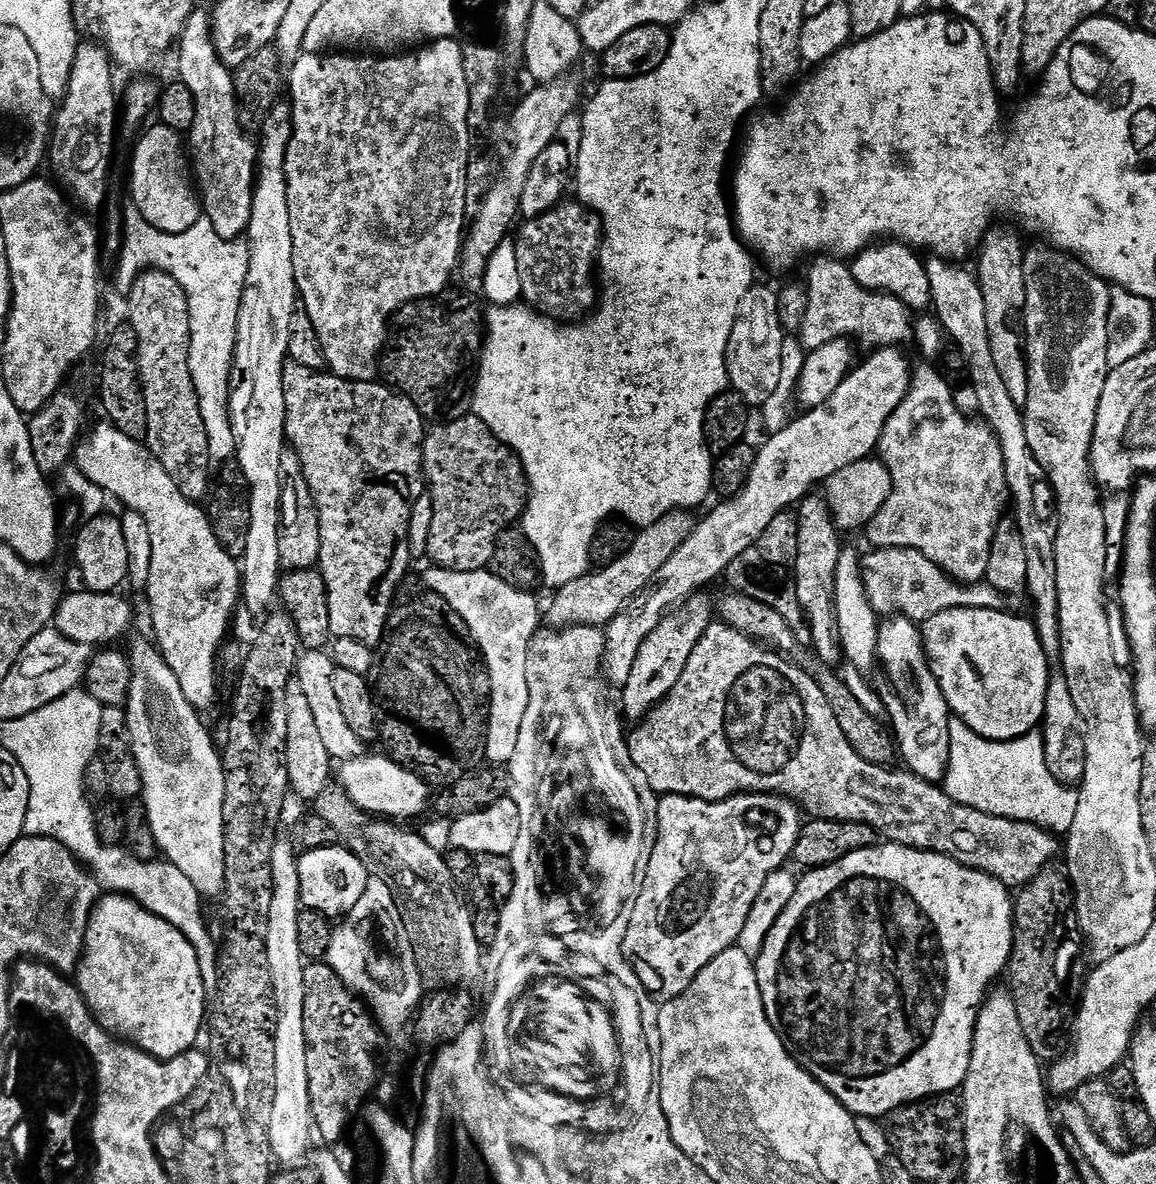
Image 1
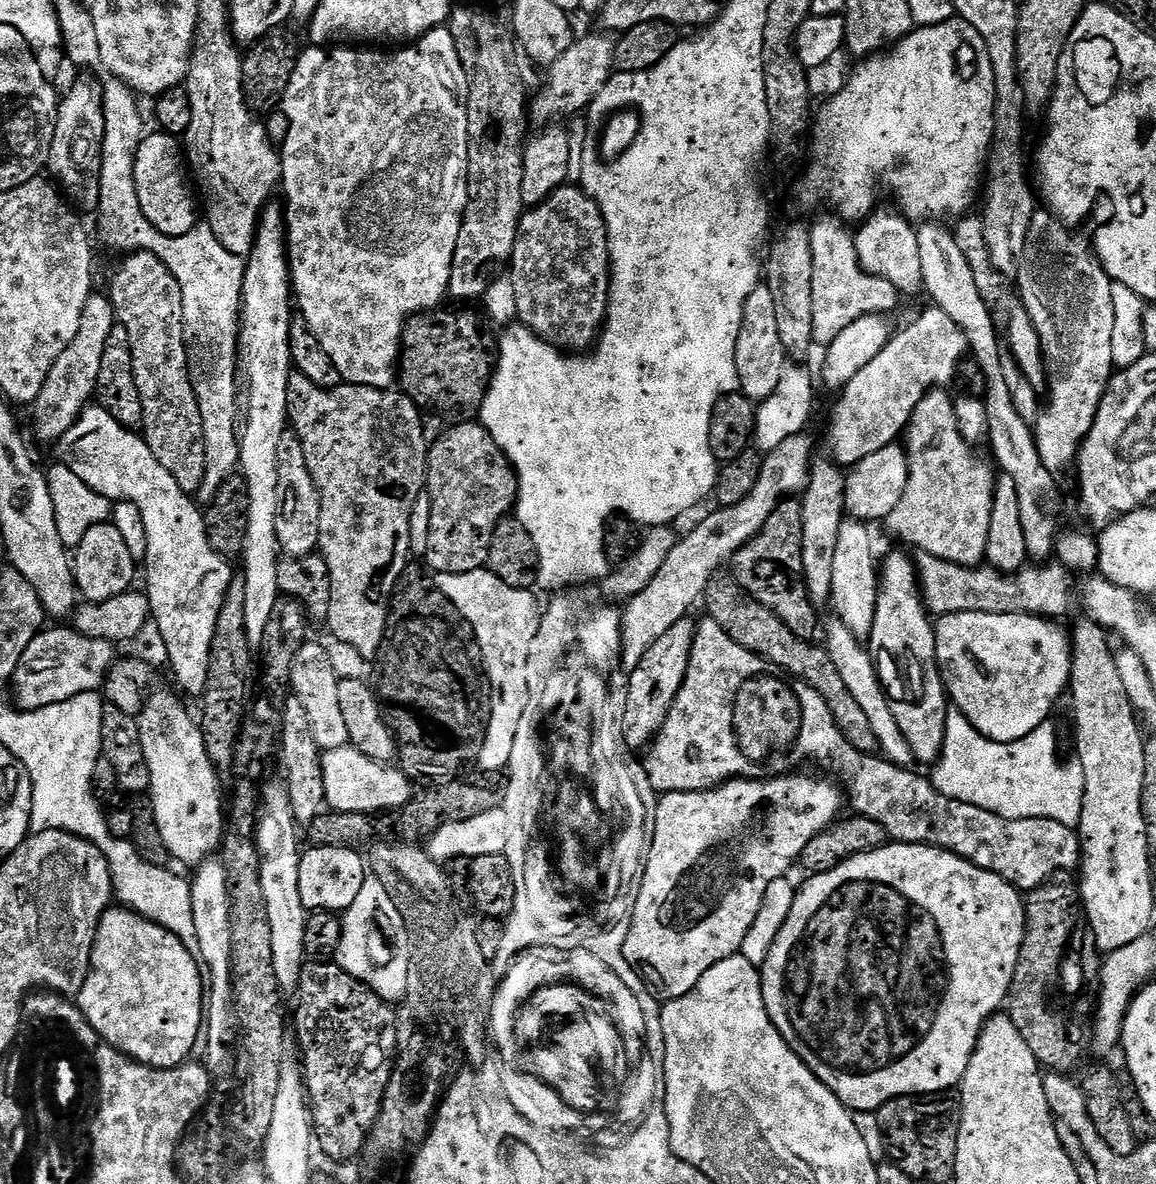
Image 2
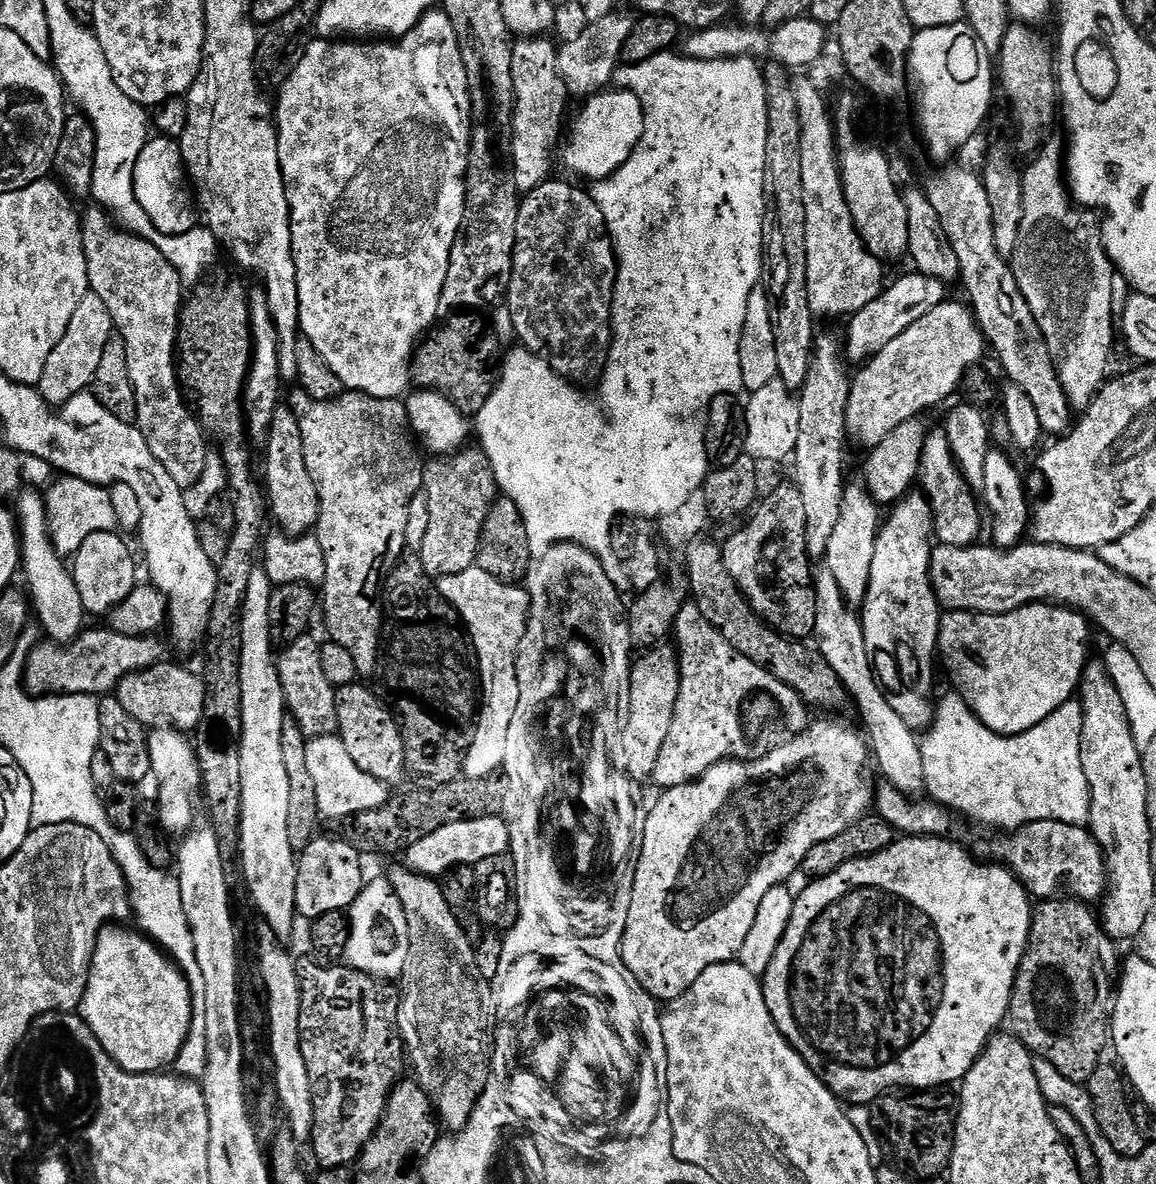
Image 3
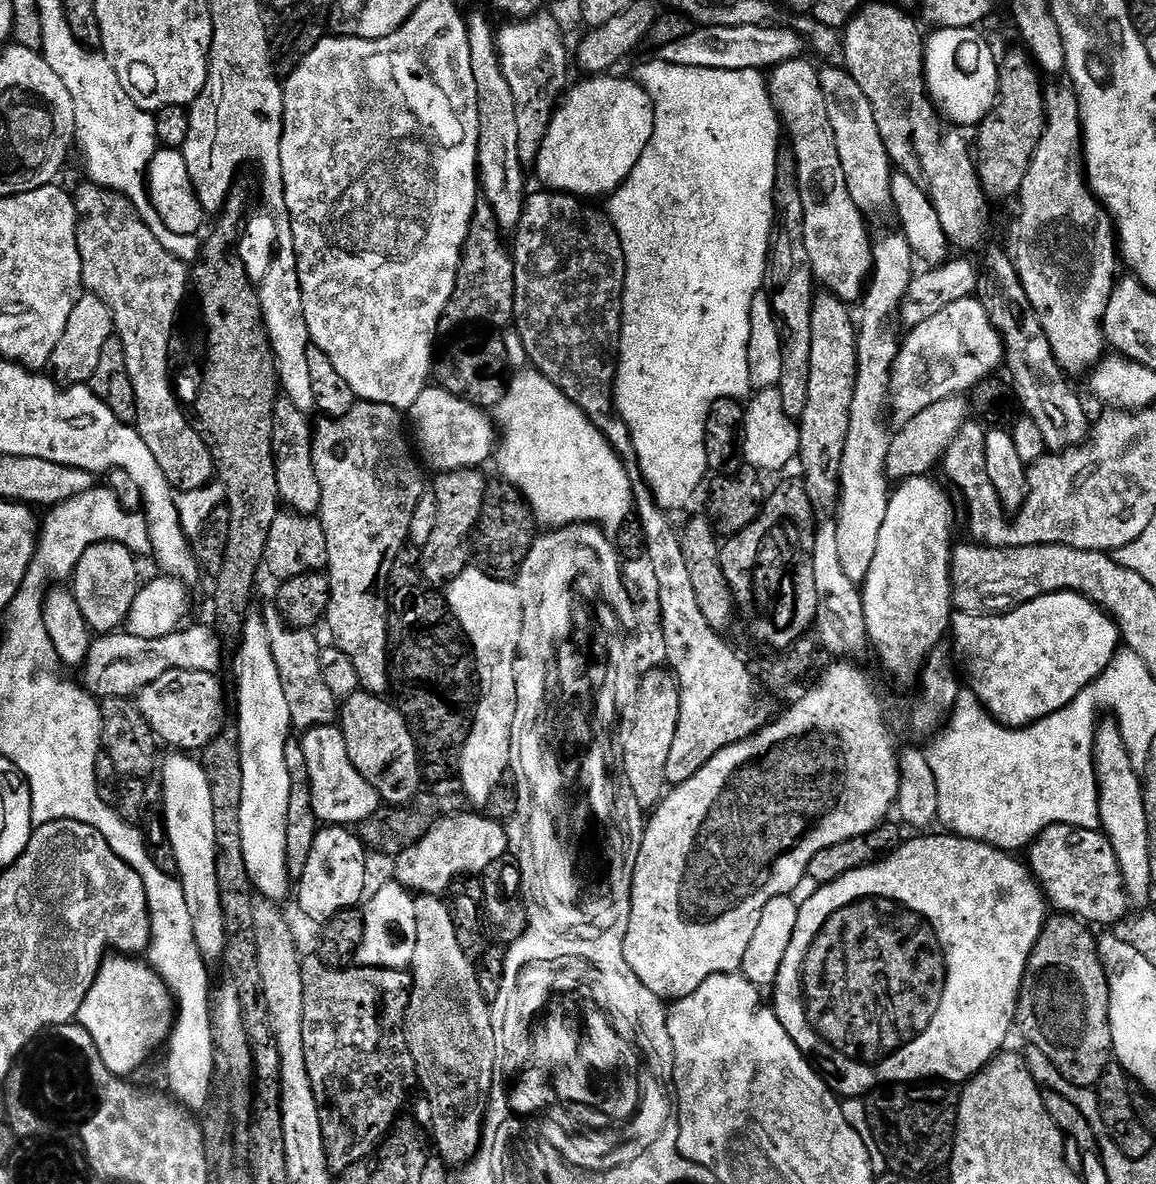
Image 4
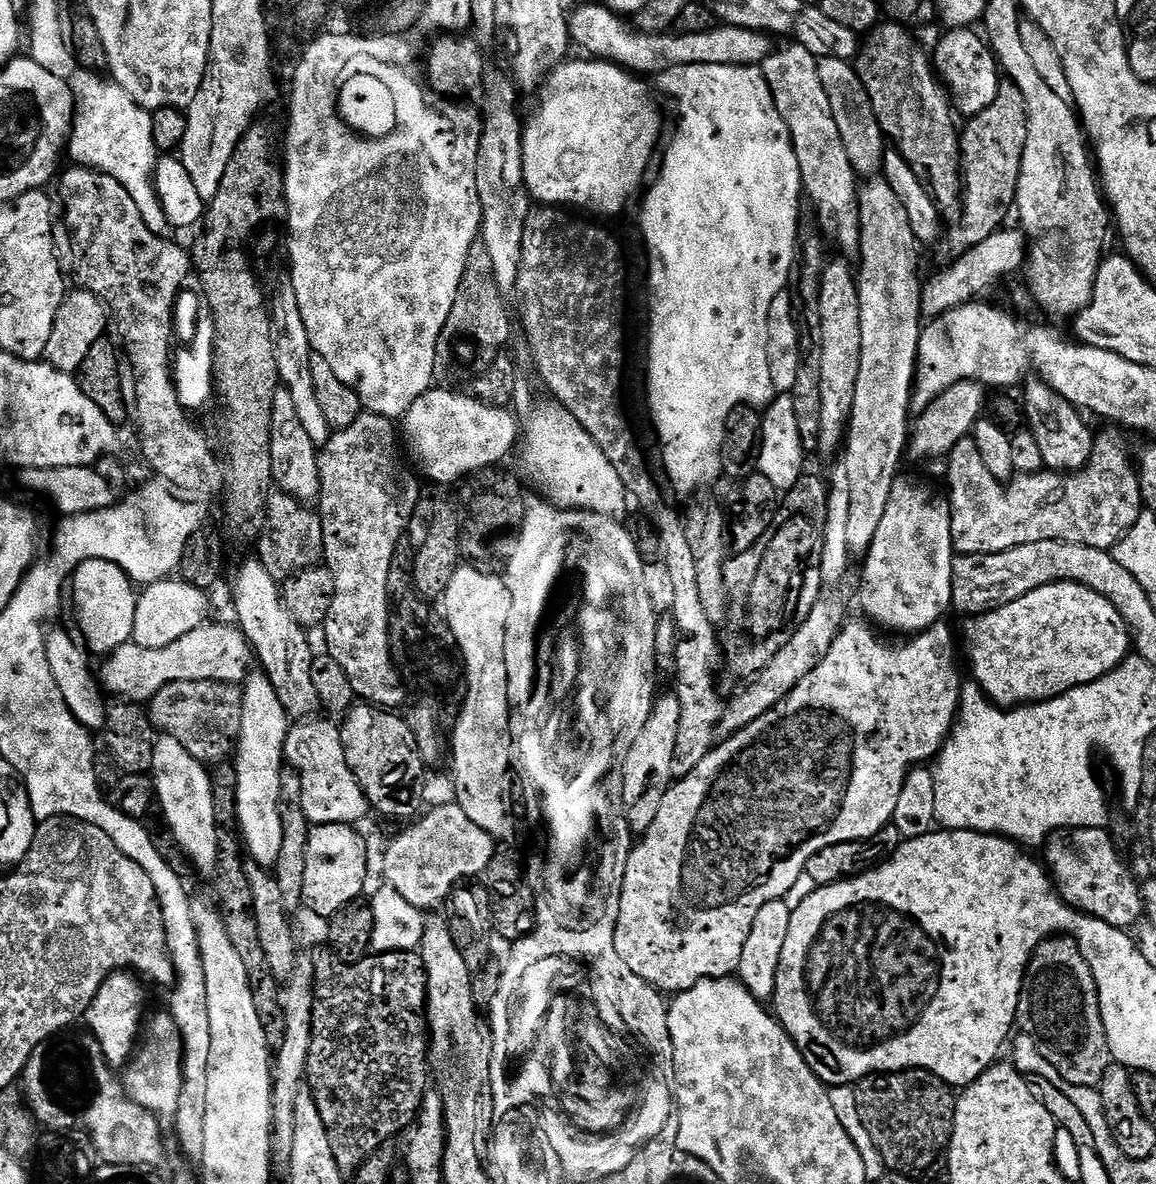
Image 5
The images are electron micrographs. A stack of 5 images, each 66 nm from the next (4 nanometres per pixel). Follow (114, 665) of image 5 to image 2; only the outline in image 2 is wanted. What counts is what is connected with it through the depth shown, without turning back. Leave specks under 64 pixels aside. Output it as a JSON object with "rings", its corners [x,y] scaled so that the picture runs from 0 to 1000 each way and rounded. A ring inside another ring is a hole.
{"rings":[[[39,530],[22,546],[9,575],[10,590],[18,601],[29,601],[40,596],[55,595],[67,586],[84,584],[90,571],[102,557],[101,545],[88,539],[74,539],[61,530]]]}

